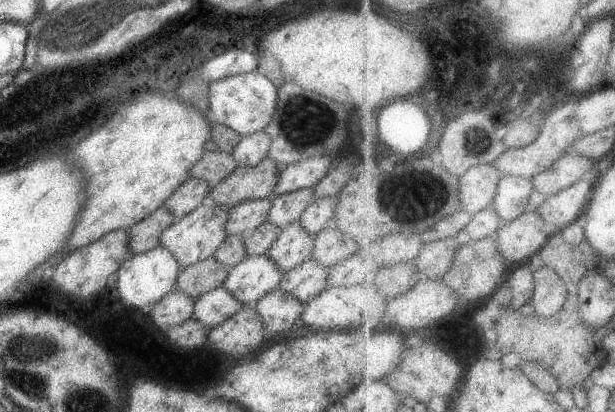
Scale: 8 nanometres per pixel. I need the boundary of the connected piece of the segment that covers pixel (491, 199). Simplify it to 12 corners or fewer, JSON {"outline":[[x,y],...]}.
{"outline":[[479,165],[461,177],[463,209],[479,213],[497,199],[503,173]]}

